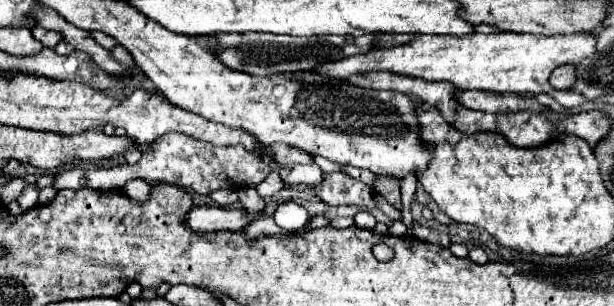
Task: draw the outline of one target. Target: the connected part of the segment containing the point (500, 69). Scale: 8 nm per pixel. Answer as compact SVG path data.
M498 32L498 34L470 34L470 38L438 38L438 36L422 36L412 38L410 42L384 48L370 50L366 54L356 54L342 58L338 62L326 62L316 66L314 72L348 80L354 74L366 72L392 72L402 76L424 78L428 82L450 82L460 90L490 90L490 92L516 92L516 94L550 94L566 109L580 106L585 102L580 94L572 91L559 91L552 88L548 78L550 72L562 64L578 64L582 58L594 54L594 34L570 34L570 36L540 36L540 34L516 34L516 32Z

